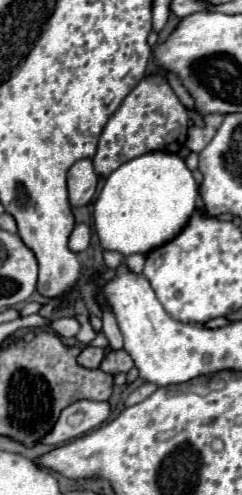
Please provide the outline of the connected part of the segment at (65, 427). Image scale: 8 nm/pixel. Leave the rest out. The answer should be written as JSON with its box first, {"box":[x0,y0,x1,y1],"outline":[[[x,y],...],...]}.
{"box":[43,401,109,445],"outline":[[[77,401],[69,405],[59,421],[55,423],[53,431],[43,439],[47,445],[63,445],[75,437],[93,431],[109,417],[109,403],[95,403],[95,401]]]}

